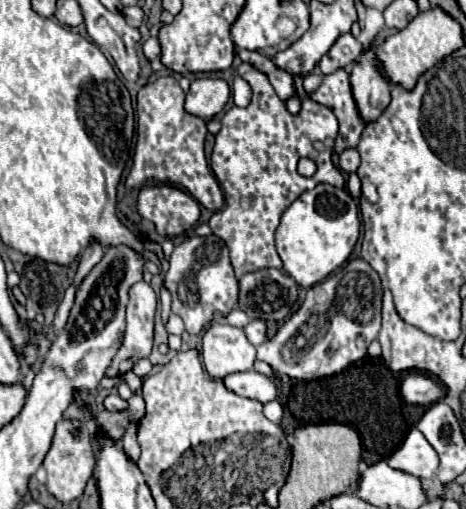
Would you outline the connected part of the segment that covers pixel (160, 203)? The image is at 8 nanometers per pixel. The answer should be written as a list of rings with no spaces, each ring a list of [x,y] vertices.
[[[169,185],[143,186],[137,210],[151,220],[157,234],[165,238],[179,236],[199,220],[199,204],[187,192]]]

